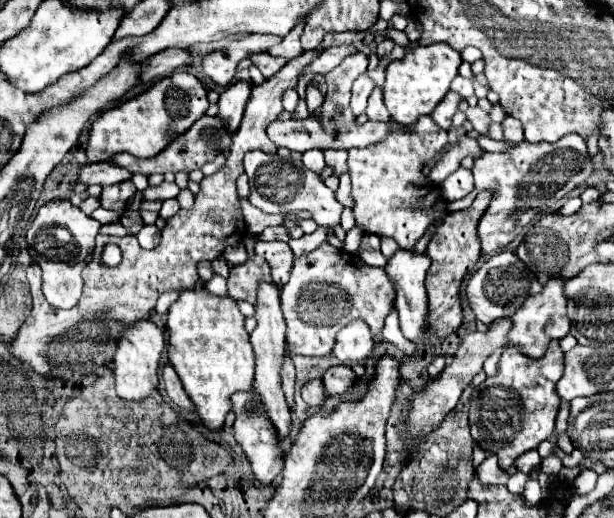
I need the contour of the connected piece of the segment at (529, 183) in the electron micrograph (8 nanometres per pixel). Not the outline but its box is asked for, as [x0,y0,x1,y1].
[465,133,595,255]

